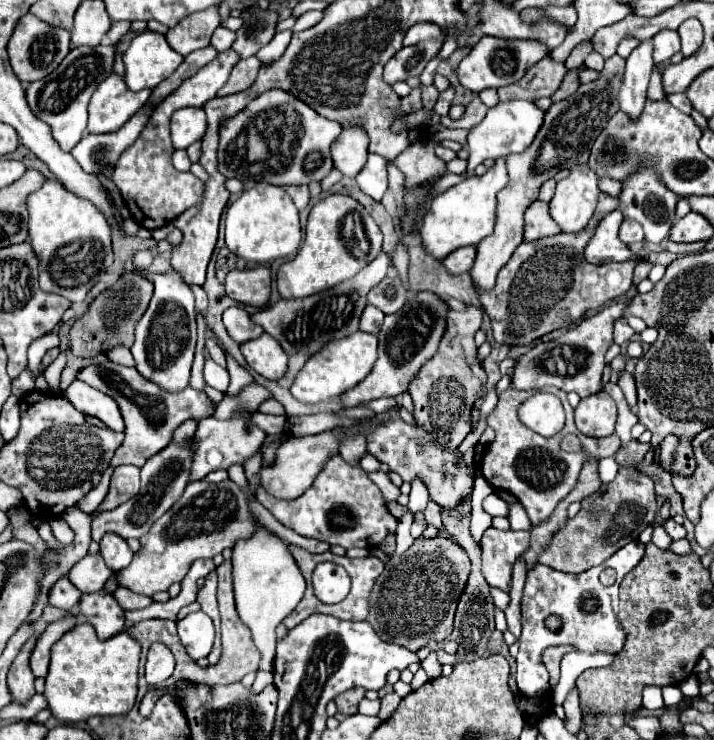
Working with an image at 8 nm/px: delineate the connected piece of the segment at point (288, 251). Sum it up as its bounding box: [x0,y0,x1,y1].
[226,185,302,265]

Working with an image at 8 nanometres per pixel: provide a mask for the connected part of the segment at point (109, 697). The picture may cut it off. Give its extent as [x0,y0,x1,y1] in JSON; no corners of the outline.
[44,623,140,723]

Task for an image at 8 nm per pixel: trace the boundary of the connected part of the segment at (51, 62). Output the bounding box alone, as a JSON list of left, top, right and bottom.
[8,13,70,83]

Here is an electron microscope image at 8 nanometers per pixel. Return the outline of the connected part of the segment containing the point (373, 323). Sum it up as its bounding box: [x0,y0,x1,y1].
[360,305,384,335]

